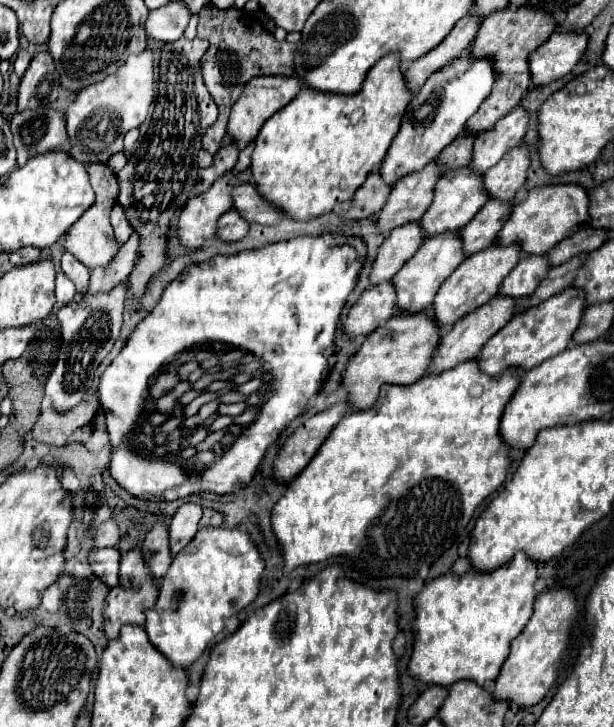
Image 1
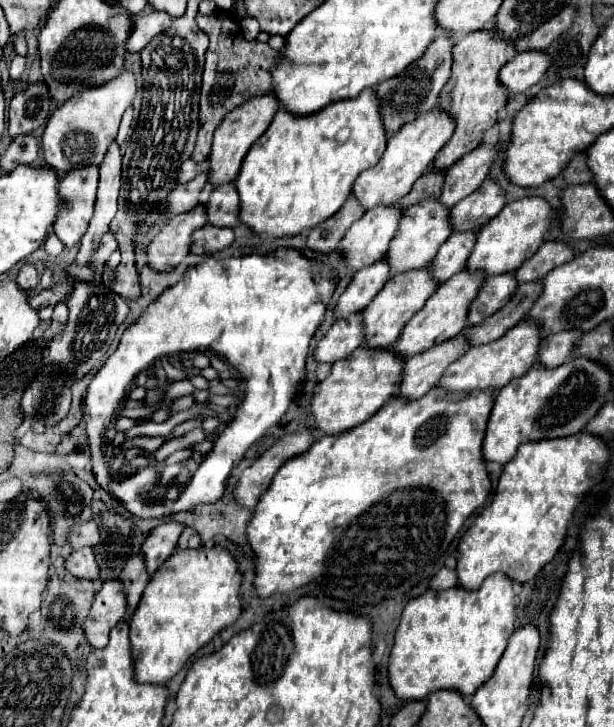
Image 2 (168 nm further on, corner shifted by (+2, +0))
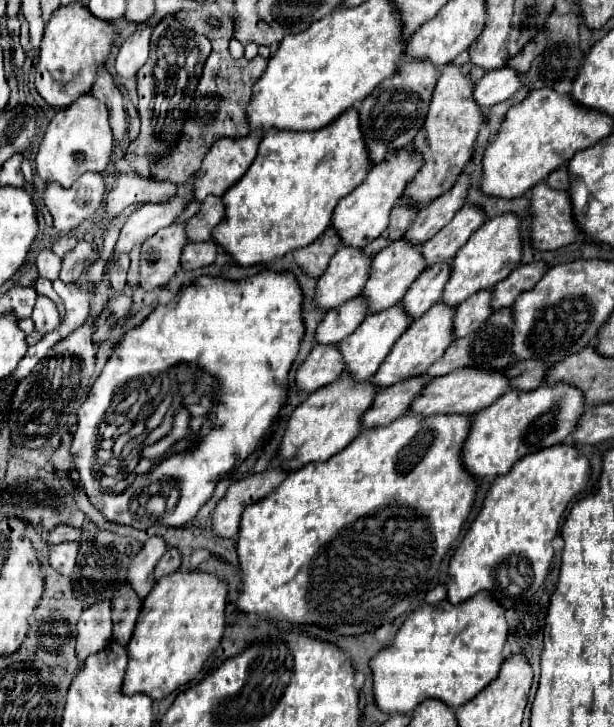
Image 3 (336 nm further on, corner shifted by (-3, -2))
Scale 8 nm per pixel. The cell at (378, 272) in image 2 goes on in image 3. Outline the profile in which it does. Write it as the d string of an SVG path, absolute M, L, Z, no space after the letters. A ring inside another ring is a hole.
M361 297L353 299L351 303L345 303L343 307L339 307L339 311L329 311L315 331L315 343L321 345L339 343L343 337L355 331L355 327L365 319L365 315L367 305L363 303Z

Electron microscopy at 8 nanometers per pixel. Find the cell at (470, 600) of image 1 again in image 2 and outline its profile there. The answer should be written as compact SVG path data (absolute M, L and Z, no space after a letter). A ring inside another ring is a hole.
M494 573L476 591L468 591L456 585L444 591L428 589L426 593L410 599L402 611L400 625L396 631L396 641L394 641L390 663L388 663L388 677L390 677L392 689L396 691L396 697L426 699L430 693L448 689L448 687L458 689L466 697L474 695L478 687L484 685L492 677L508 645L510 635L516 629L514 597L516 593L512 589L512 579L506 577L506 573Z

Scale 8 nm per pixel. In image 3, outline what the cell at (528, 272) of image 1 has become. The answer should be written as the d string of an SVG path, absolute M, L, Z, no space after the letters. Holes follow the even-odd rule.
M479 291L479 295L471 295L463 303L459 303L453 317L453 335L465 337L479 329L481 323L491 315L491 291Z

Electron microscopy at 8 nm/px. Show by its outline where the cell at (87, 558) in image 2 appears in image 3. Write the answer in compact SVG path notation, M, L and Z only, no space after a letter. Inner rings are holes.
M59 543L59 545L53 545L51 551L49 551L49 565L59 571L61 575L71 575L73 567L75 567L75 555L77 555L79 547L77 543Z

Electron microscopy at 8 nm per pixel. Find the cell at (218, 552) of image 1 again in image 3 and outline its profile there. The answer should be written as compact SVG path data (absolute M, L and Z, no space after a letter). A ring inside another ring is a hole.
M175 571L159 579L143 601L133 637L127 643L129 663L121 687L123 693L145 693L153 701L161 701L191 683L223 637L225 599L227 583L209 573Z

